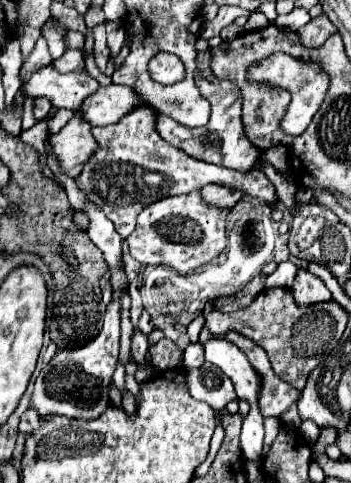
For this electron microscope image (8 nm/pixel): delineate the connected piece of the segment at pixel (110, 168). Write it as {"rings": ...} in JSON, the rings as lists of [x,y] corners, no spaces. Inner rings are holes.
{"rings":[[[147,107],[131,111],[115,125],[107,127],[93,127],[93,137],[99,143],[95,155],[87,161],[81,175],[77,177],[79,185],[91,193],[91,201],[107,211],[107,217],[115,223],[117,233],[125,239],[135,229],[137,215],[151,203],[171,197],[171,195],[185,195],[193,193],[209,183],[225,185],[229,189],[241,191],[243,195],[255,197],[265,201],[271,209],[277,209],[279,203],[277,191],[273,183],[261,173],[261,169],[253,167],[249,171],[233,171],[227,167],[219,167],[213,163],[205,163],[199,159],[189,157],[187,153],[179,151],[177,147],[163,141],[155,127],[155,113]],[[141,167],[141,169],[137,169]]]}

